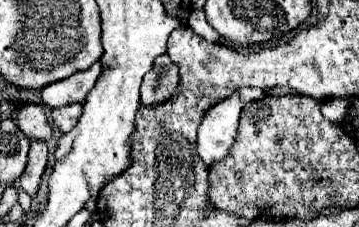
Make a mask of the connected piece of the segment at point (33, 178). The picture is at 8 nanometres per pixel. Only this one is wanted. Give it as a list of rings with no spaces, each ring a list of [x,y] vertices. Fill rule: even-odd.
[[[31,140],[31,150],[29,150],[29,162],[25,168],[25,176],[21,176],[21,188],[33,198],[39,192],[41,178],[47,168],[47,144],[39,140]]]

